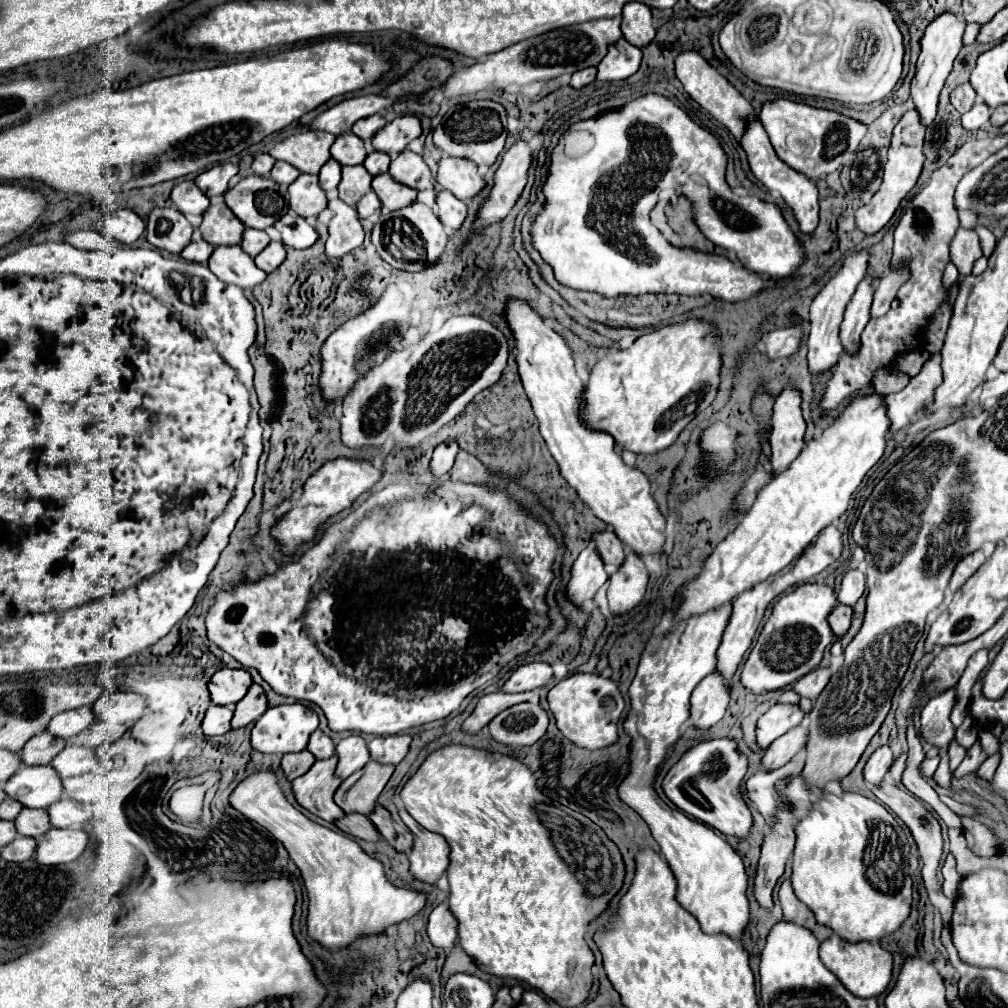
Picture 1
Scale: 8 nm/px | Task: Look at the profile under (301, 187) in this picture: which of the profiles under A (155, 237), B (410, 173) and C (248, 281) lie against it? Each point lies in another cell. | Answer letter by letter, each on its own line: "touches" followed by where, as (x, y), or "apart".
A: apart
B: apart
C: apart

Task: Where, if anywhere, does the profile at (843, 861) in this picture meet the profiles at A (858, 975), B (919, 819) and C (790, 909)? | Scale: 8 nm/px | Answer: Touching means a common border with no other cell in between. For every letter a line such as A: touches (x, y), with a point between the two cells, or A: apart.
A: touches (855, 942)
B: touches (891, 811)
C: touches (808, 907)

